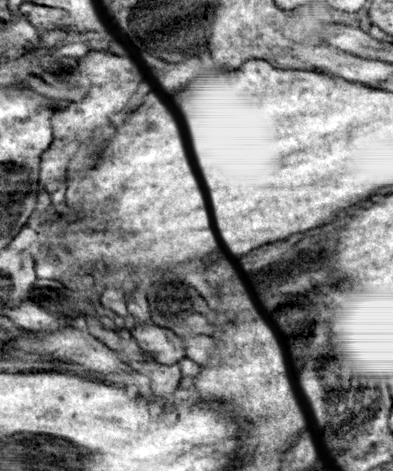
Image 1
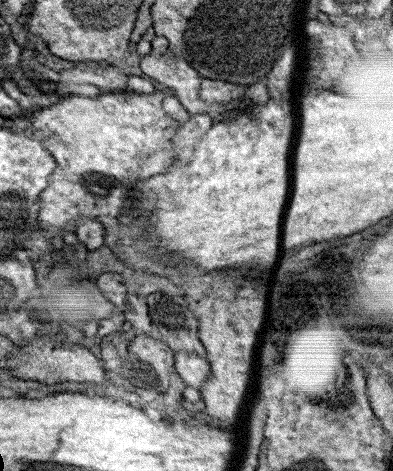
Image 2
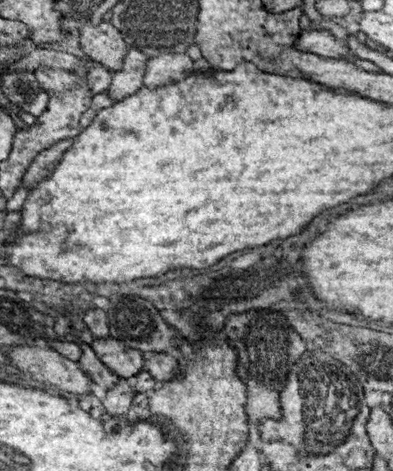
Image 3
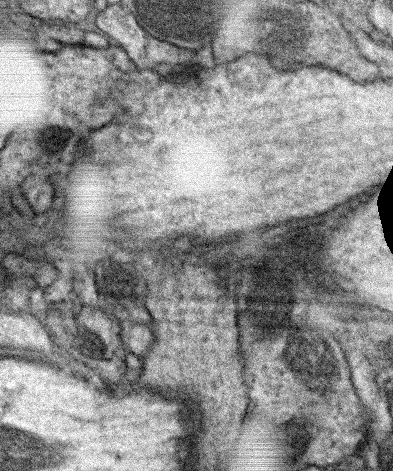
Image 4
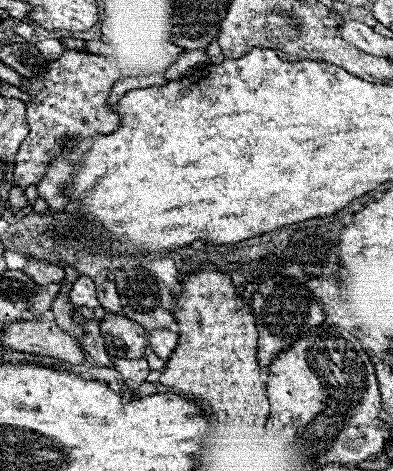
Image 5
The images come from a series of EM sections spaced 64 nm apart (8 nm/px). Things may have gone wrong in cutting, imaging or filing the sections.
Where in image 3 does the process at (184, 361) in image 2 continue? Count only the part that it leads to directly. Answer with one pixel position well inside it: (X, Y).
(162, 368)

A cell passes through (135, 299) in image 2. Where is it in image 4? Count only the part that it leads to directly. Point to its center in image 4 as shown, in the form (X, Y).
(84, 284)

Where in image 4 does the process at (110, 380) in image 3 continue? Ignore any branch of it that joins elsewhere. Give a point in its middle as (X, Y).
(61, 326)

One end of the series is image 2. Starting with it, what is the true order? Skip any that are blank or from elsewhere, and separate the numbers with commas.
2, 4, 5, 1, 3

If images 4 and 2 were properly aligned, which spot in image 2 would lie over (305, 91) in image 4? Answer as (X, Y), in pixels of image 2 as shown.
(316, 115)

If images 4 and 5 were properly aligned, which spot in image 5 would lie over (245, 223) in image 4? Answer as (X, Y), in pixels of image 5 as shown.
(264, 220)

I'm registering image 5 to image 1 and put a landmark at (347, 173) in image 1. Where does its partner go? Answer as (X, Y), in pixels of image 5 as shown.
(346, 167)

